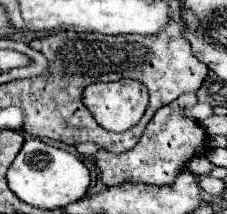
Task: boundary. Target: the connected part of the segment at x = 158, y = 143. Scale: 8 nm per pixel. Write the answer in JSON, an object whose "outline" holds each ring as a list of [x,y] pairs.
{"outline":[[[186,93],[186,95],[178,97],[176,101],[172,101],[170,105],[162,107],[148,123],[138,145],[122,155],[114,155],[104,149],[98,151],[96,165],[102,171],[102,181],[108,187],[120,185],[124,181],[144,181],[150,185],[172,185],[174,177],[186,167],[186,163],[192,155],[206,153],[206,133],[198,127],[198,123],[194,119],[188,119],[180,113],[182,107],[192,107],[196,103],[198,103],[196,95]]]}

